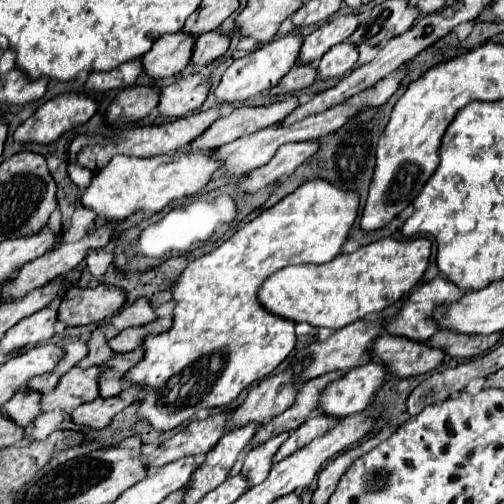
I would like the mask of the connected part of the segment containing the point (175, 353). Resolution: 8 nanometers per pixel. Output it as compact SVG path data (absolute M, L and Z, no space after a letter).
M321 179L307 181L245 227L237 229L235 235L215 251L191 261L171 287L175 301L171 329L145 337L143 359L125 373L125 381L143 389L137 419L157 431L171 431L187 423L201 407L213 409L229 405L251 383L273 373L295 347L295 323L265 311L257 299L257 289L269 275L287 265L319 265L337 257L357 217L357 207L359 201L353 193L341 193L341 189L333 189L333 185L325 185Z

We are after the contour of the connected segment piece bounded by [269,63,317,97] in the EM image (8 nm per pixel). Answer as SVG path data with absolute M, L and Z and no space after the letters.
M295 65L271 91L269 95L271 97L283 97L283 95L289 95L289 93L297 93L309 85L313 85L317 77L317 69L309 65Z

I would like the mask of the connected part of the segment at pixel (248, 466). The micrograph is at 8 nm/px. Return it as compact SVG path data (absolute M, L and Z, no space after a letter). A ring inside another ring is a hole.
M281 433L273 439L269 439L267 443L251 449L247 455L245 455L245 463L243 463L243 469L241 469L241 475L247 479L249 487L255 487L259 483L263 483L263 479L267 477L267 473L271 471L271 457L275 453L275 449L287 439L289 435Z

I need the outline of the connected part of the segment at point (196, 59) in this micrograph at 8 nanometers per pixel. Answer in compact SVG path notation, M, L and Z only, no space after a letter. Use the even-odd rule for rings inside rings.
M219 29L203 33L197 39L197 43L195 43L195 51L193 51L191 63L195 63L195 65L207 65L207 63L215 61L217 57L221 57L227 51L229 41L231 41L231 37L227 33L221 33Z

